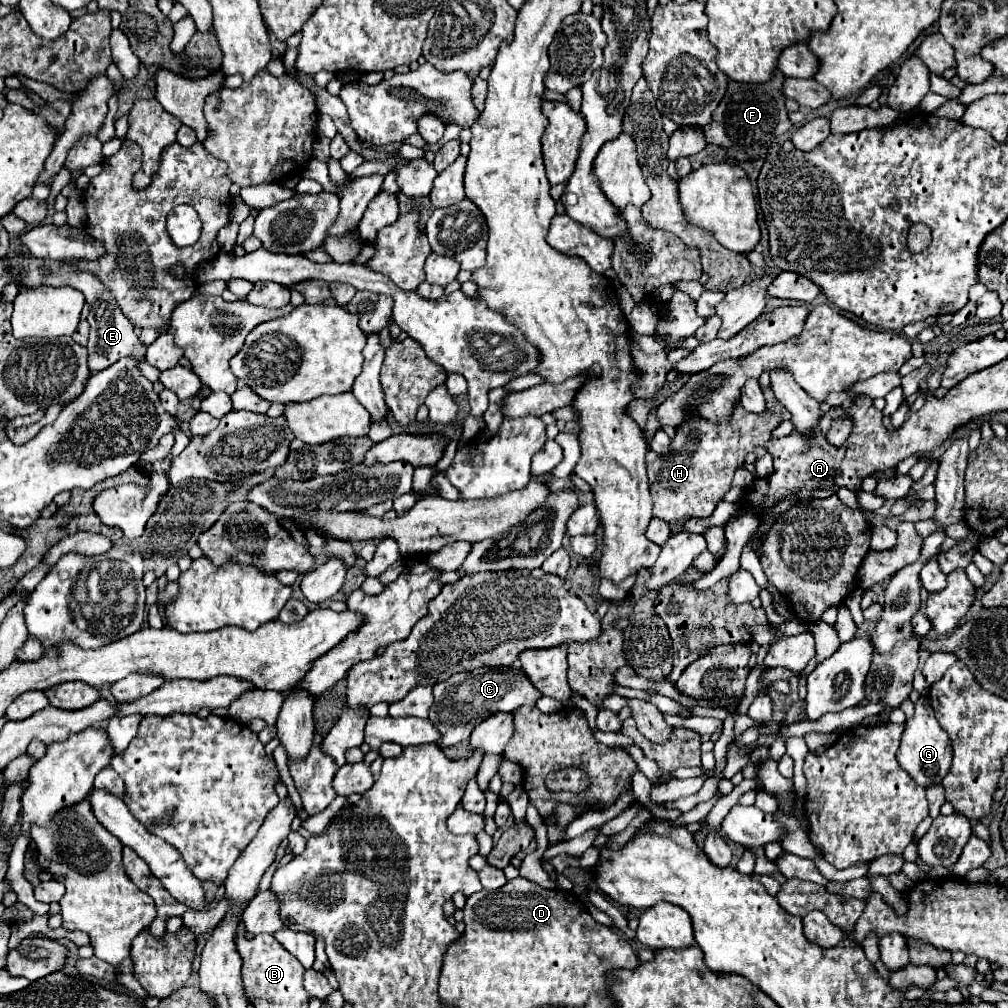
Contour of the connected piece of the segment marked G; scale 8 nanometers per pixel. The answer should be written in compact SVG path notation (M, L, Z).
M921 697L915 703L915 715L905 721L905 731L901 735L901 745L897 749L897 761L915 779L917 785L929 787L929 785L941 783L941 779L945 777L945 773L951 767L951 757L953 757L953 753L951 753L949 735L937 723L927 697Z

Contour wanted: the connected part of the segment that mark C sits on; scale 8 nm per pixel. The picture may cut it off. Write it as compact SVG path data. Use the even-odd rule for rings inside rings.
M505 667L505 669L473 669L473 671L461 671L451 675L447 681L433 685L433 709L429 711L429 721L437 725L437 731L441 733L441 741L435 741L439 749L447 749L457 745L463 739L469 739L471 731L491 717L497 711L515 711L523 705L535 705L541 693L533 689L533 683L529 677L525 677L523 669L517 667Z

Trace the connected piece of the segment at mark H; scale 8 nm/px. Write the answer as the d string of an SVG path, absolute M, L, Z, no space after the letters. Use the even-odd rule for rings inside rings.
M737 403L729 425L717 425L703 417L689 417L685 425L677 425L669 453L657 455L649 451L645 457L653 515L667 523L681 523L687 517L709 517L731 489L733 473L745 461L745 455L751 453L755 445L765 445L779 423L781 417L769 409L765 409L765 413L749 413Z

